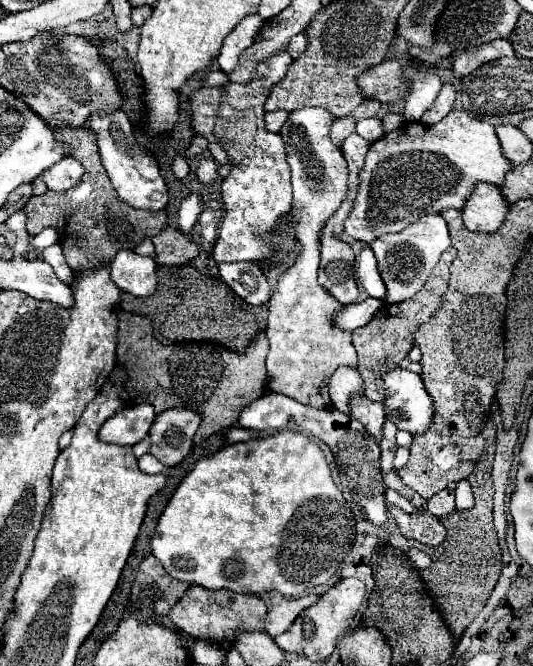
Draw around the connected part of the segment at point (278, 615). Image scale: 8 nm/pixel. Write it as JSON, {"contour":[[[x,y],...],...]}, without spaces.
{"contour":[[[280,593],[270,595],[272,601],[272,609],[266,613],[264,619],[264,633],[270,637],[278,637],[280,633],[284,633],[294,619],[310,605],[314,605],[320,597],[318,595],[308,595],[308,597],[300,597],[300,599],[286,599]]]}

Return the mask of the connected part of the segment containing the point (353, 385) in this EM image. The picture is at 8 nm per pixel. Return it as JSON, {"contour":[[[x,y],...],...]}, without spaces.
{"contour":[[[338,367],[330,379],[330,399],[336,409],[342,413],[350,413],[348,399],[354,393],[362,393],[362,377],[352,367]]]}

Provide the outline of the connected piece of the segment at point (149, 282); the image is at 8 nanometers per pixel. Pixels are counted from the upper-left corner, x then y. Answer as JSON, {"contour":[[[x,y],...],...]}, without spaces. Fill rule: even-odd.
{"contour":[[[130,249],[120,251],[110,265],[110,281],[136,297],[150,297],[156,291],[156,263]]]}

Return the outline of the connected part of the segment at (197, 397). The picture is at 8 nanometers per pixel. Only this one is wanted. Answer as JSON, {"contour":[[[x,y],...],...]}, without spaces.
{"contour":[[[114,311],[118,315],[116,333],[116,365],[120,365],[128,379],[124,389],[132,403],[150,403],[156,413],[170,407],[186,407],[202,417],[194,435],[194,443],[202,443],[210,435],[232,427],[244,405],[256,401],[266,391],[266,359],[269,342],[264,331],[259,332],[246,353],[234,353],[222,345],[206,341],[190,341],[176,345],[162,345],[150,333],[150,323],[144,317]]]}

